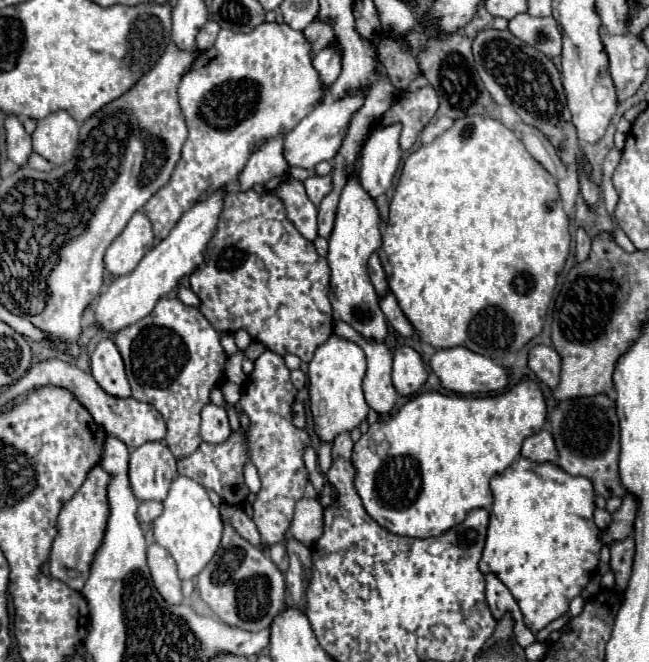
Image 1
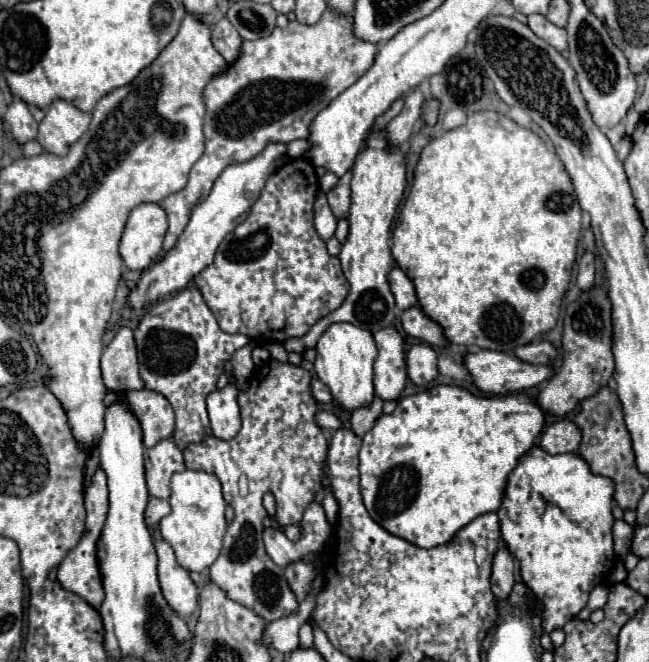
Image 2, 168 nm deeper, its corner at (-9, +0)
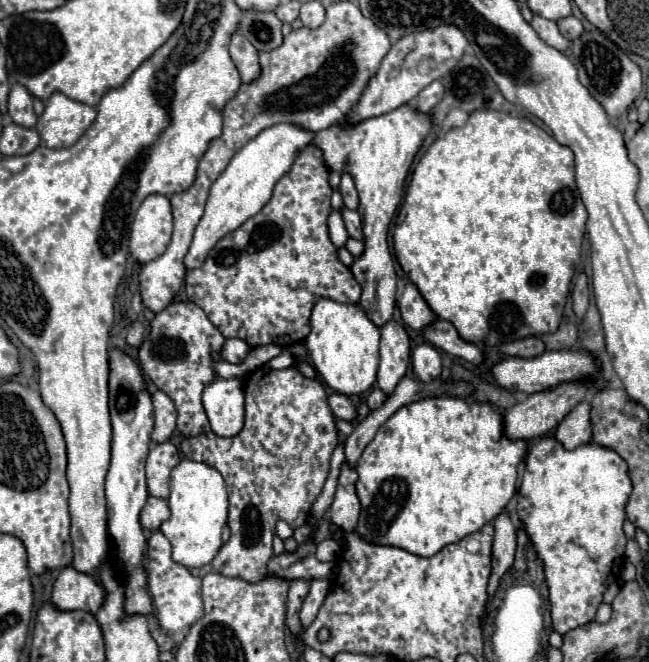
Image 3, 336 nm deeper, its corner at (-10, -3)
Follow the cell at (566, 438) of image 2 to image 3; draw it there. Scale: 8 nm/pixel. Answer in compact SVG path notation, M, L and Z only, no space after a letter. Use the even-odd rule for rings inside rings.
M580 402L556 428L554 438L566 448L574 450L582 444L588 444L592 438L592 428L588 422L588 402Z

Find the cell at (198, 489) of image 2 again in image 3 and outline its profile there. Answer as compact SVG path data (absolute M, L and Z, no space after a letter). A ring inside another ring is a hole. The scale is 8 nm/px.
M182 460L176 470L172 470L168 506L172 516L160 530L172 544L172 558L186 568L210 564L222 546L222 528L228 520L228 494L220 472L202 462Z

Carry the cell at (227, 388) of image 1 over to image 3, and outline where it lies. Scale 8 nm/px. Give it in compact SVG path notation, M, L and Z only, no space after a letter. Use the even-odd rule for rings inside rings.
M228 338L224 342L224 350L220 352L224 360L232 362L232 364L242 364L244 358L248 356L248 350L250 346L244 342L244 340L238 340L238 338Z

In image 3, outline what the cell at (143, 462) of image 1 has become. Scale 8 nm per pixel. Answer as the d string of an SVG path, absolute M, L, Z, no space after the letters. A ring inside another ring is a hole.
M162 442L150 448L146 460L146 480L148 480L148 494L156 498L168 498L168 478L174 466L180 462L180 452L172 442Z

